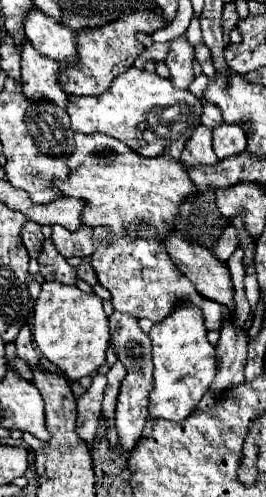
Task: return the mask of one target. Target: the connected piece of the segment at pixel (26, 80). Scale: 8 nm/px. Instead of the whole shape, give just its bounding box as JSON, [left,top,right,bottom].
[22,40,68,108]

